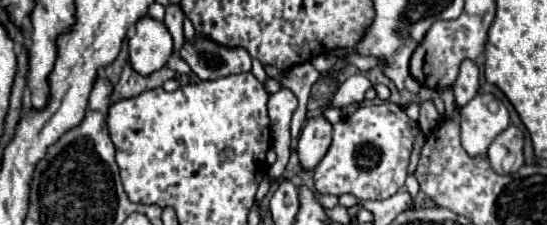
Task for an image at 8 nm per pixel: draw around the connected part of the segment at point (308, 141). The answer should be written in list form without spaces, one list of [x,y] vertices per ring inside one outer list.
[[[323,116],[307,120],[307,124],[301,130],[297,148],[301,168],[313,172],[315,164],[323,160],[329,146],[331,146],[331,124]]]

